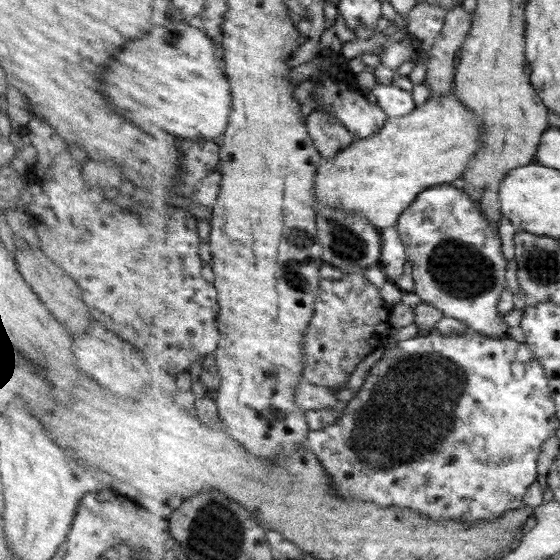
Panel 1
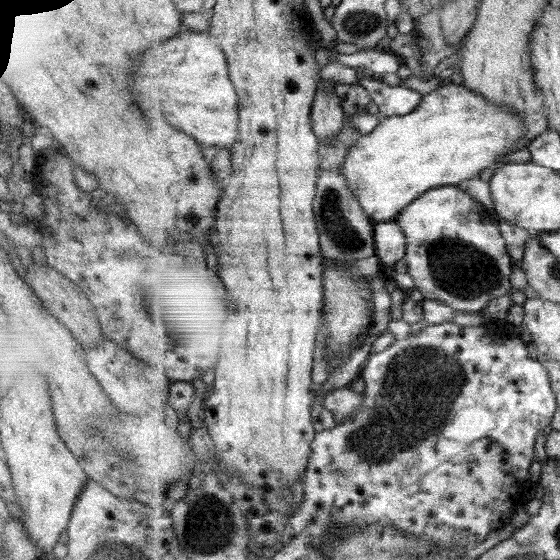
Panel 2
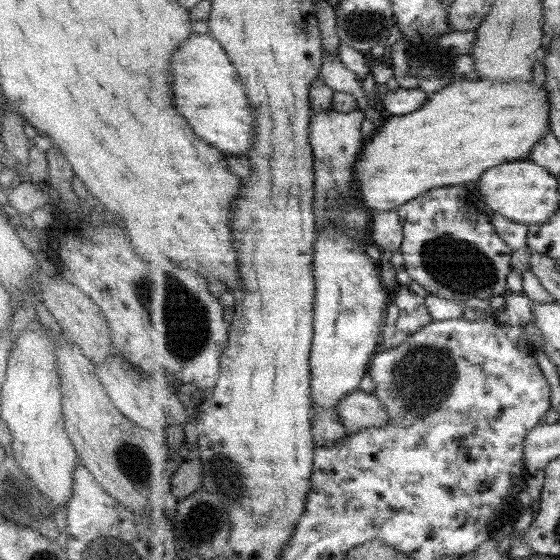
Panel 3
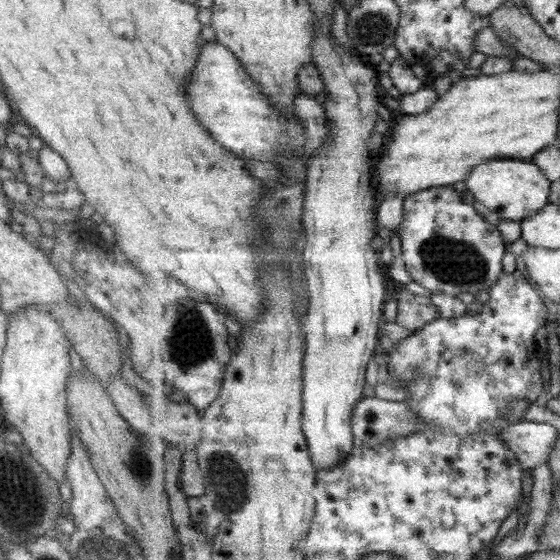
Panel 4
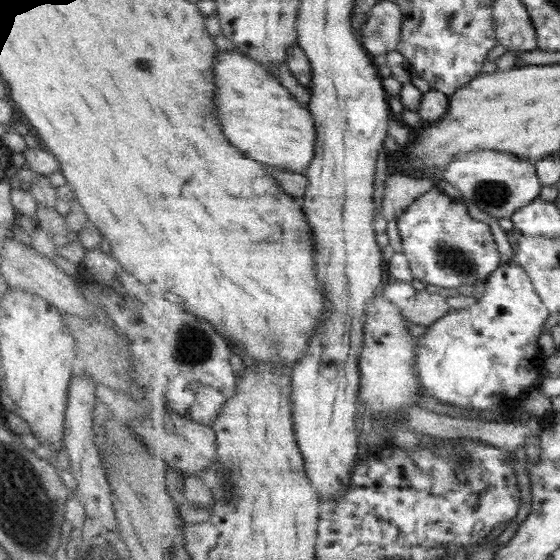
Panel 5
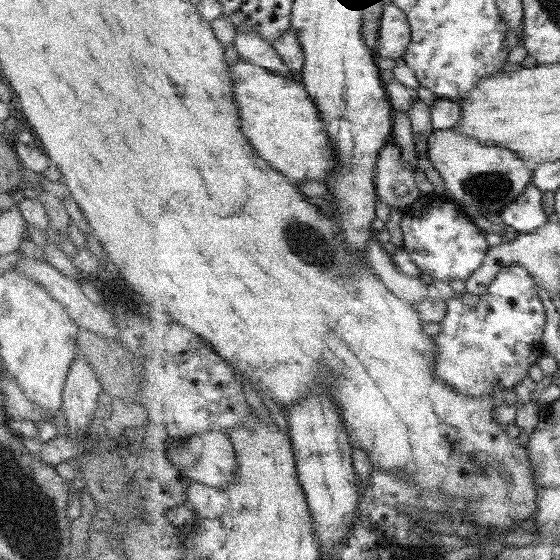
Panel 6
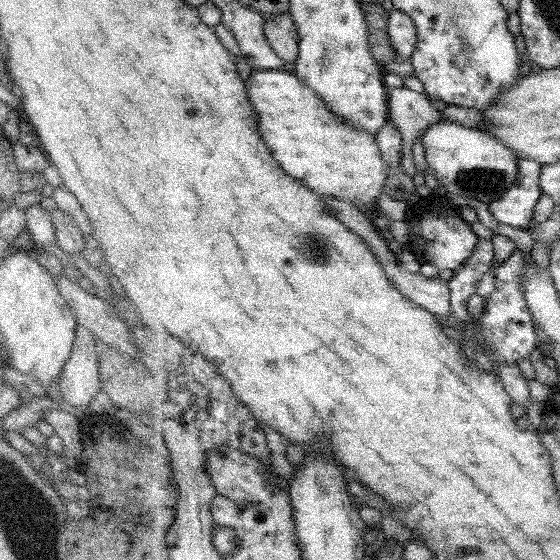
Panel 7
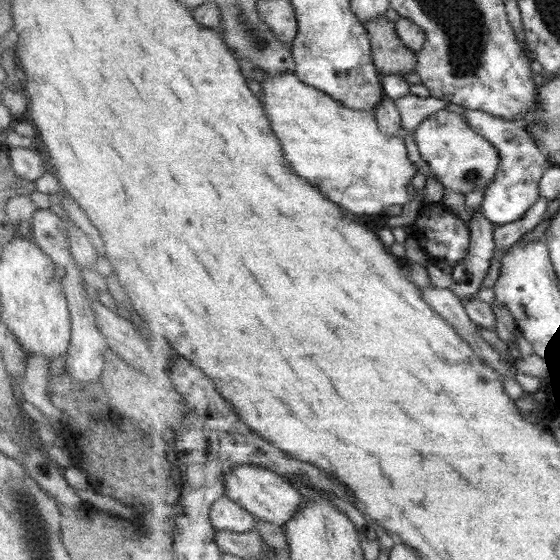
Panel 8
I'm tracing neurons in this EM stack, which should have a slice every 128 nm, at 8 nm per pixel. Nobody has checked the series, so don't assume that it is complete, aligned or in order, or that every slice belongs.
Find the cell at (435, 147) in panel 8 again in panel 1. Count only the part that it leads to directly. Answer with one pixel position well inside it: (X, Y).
(537, 200)

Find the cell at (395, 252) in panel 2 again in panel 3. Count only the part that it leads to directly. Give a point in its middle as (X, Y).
(387, 232)

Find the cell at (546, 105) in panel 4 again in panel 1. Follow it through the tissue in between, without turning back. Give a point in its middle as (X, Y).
(380, 177)

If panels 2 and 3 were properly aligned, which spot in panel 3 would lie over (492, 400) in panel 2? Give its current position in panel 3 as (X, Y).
(492, 400)

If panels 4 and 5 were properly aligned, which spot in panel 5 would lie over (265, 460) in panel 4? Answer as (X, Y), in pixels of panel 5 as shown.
(265, 460)

